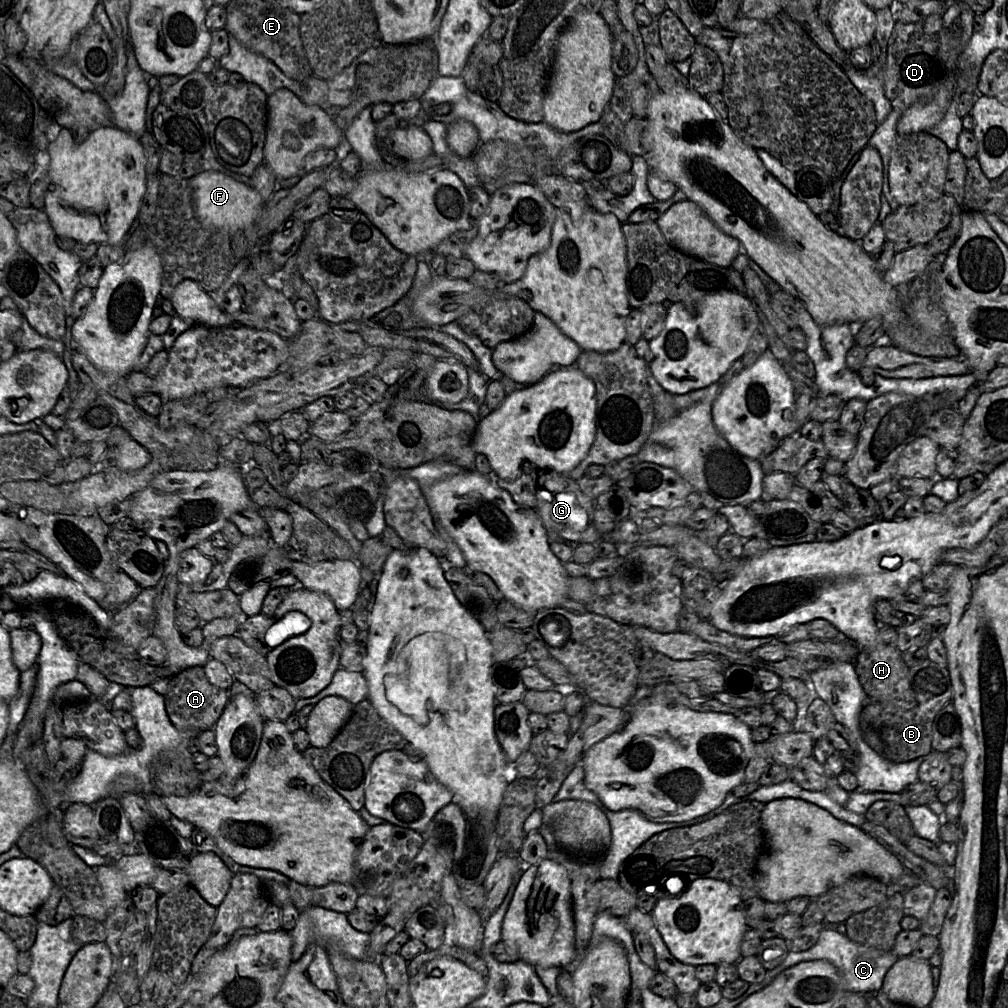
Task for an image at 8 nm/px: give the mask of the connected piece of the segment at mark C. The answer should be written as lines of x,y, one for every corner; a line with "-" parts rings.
825,928
811,948
800,951
789,951
785,960
775,968
767,970
765,987
768,986
782,971
803,961
826,960
831,962
841,973
845,991
874,994
881,990
884,977
889,969
900,959
894,950
884,951
867,947
851,941
845,934
834,928

